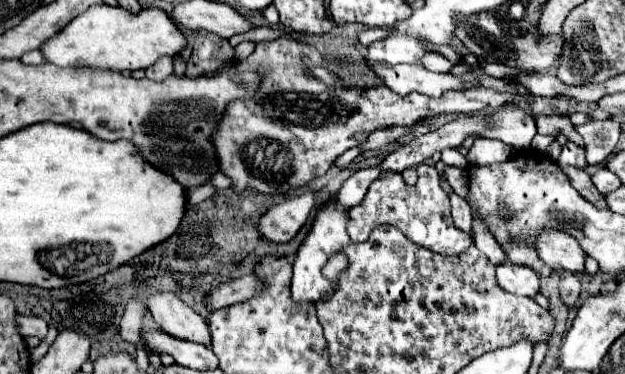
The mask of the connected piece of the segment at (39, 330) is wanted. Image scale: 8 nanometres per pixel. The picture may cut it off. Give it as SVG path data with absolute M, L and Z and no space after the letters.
M17 315L17 325L19 325L19 333L23 337L27 335L35 335L39 339L45 339L47 335L47 323L39 317L23 317L23 315Z

